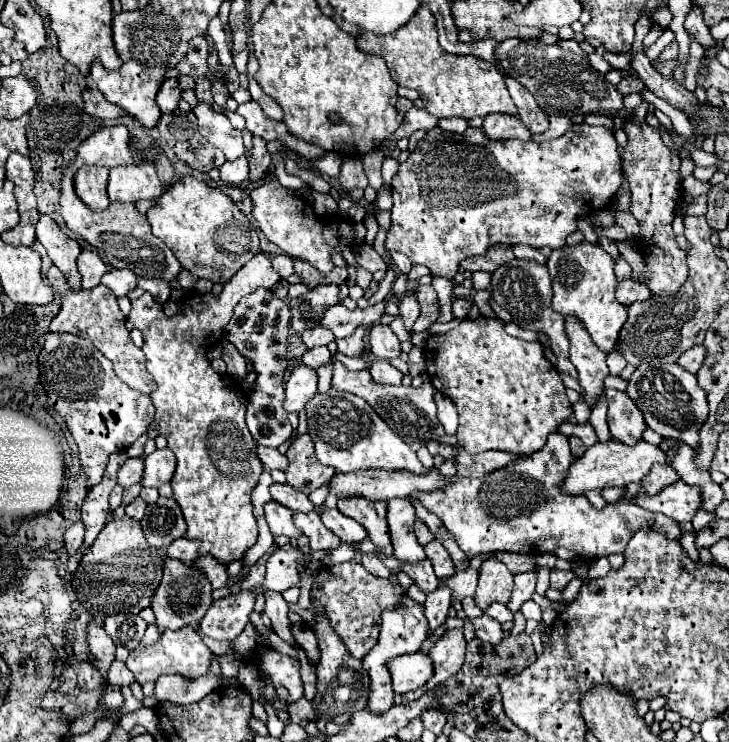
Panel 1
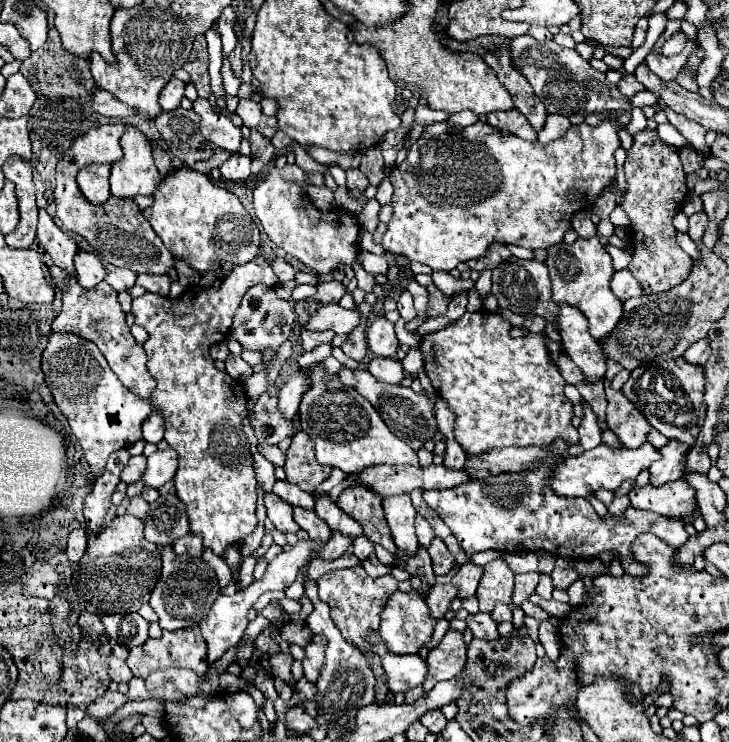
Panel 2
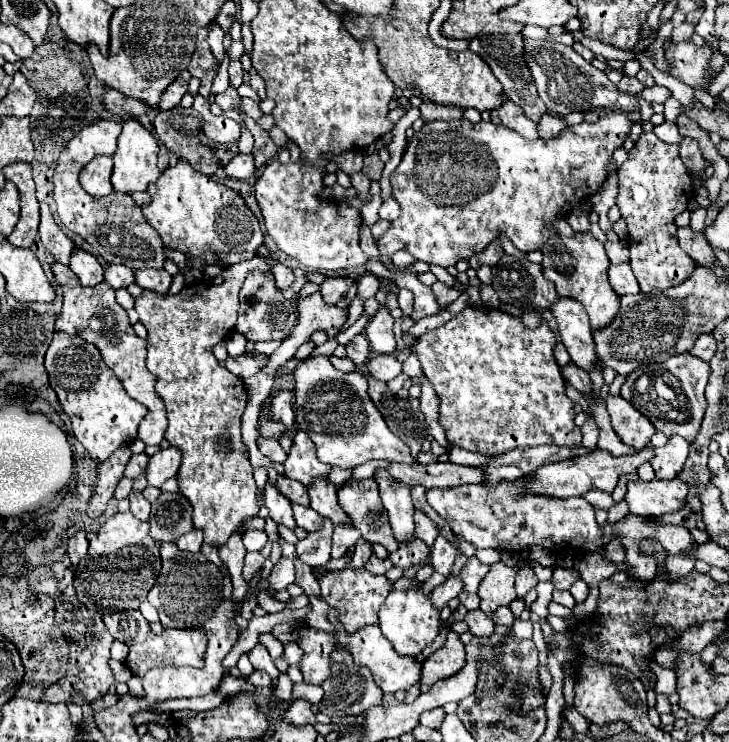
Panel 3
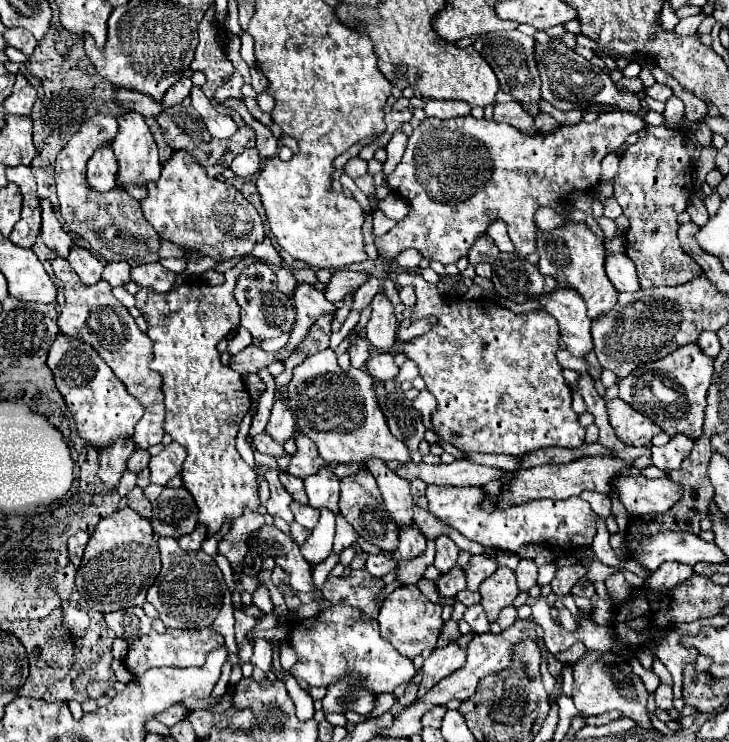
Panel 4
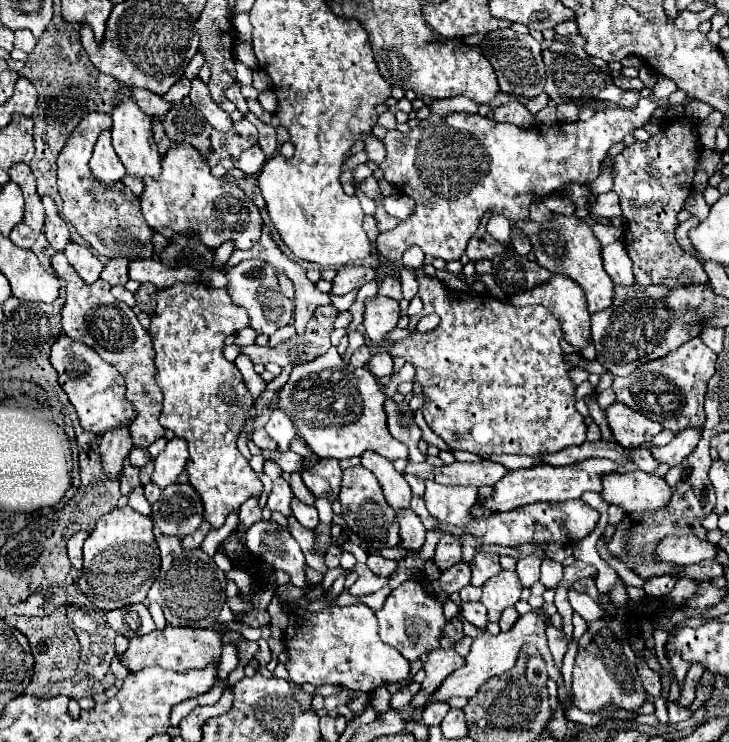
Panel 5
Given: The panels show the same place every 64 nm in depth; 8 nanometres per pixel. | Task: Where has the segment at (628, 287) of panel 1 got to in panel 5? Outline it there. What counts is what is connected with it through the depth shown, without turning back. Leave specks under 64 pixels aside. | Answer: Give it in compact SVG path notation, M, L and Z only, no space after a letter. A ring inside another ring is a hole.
M614 242L610 246L602 248L602 260L604 260L604 270L612 278L614 284L618 286L632 286L634 284L634 274L632 274L632 260L626 254L626 248L622 242Z

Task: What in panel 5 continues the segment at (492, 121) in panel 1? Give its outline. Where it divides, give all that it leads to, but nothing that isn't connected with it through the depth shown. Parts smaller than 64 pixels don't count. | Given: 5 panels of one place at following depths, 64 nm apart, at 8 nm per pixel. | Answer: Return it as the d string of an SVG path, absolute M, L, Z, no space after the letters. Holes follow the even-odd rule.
M510 100L504 106L498 106L494 110L494 120L496 122L510 122L510 124L516 124L520 128L532 128L532 126L536 126L534 116L520 102L516 102L516 100Z

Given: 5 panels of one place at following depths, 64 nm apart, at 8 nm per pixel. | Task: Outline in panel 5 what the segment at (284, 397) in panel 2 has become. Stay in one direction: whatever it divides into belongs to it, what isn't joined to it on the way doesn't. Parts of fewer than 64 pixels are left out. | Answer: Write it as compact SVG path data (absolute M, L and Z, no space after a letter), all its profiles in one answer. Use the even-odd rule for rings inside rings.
M278 408L272 412L272 416L270 416L268 424L264 426L264 430L268 432L268 436L270 436L272 440L276 440L276 444L278 444L278 448L280 448L282 452L288 450L288 444L290 444L290 442L294 440L294 436L296 436L296 428L294 428L292 420L290 420L282 410L278 410Z

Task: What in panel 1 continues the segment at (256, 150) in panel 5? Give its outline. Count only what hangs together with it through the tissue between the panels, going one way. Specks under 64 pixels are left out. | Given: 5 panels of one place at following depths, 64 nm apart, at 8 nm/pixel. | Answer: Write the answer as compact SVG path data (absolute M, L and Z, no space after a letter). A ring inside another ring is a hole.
M242 156L234 162L226 162L220 166L220 180L230 184L230 186L238 186L244 180L248 180L248 160Z

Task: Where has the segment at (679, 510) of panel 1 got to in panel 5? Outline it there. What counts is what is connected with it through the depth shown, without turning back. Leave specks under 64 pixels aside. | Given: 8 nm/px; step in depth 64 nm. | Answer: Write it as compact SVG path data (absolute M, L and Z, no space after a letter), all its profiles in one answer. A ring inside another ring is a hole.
M642 470L628 474L606 474L602 498L610 504L622 506L628 514L662 510L672 498L672 488L664 482L664 478Z

